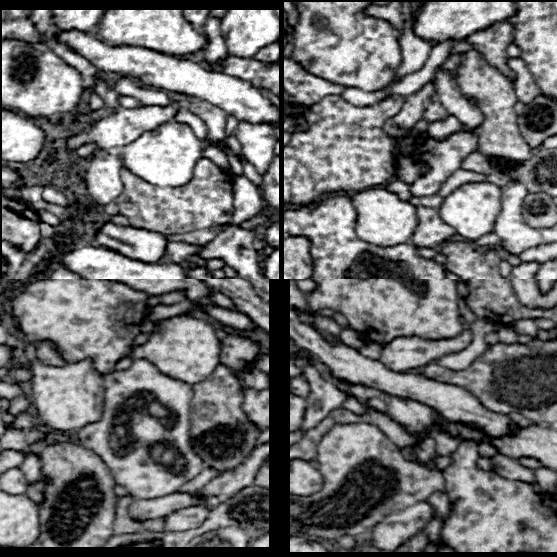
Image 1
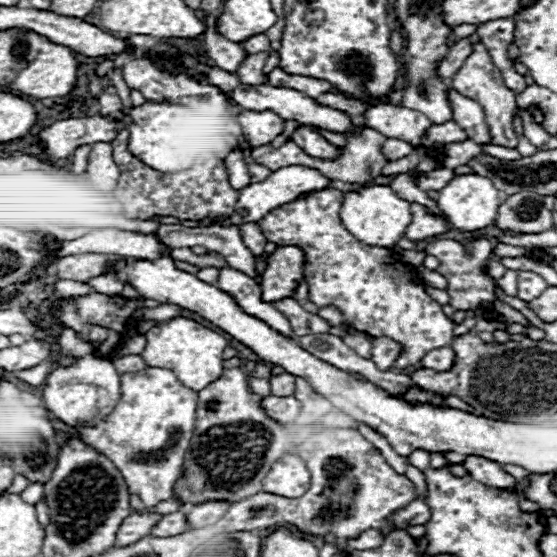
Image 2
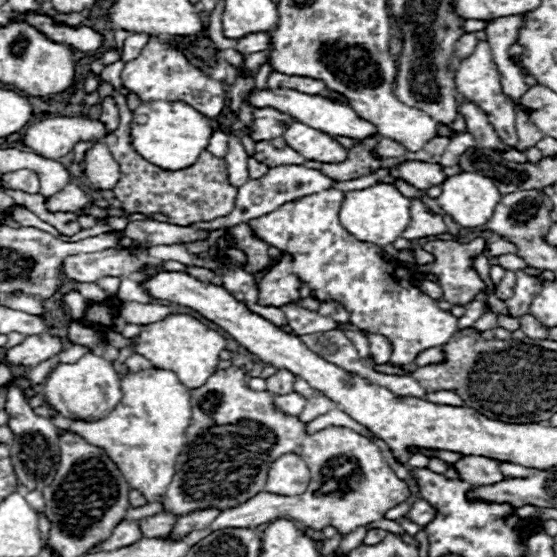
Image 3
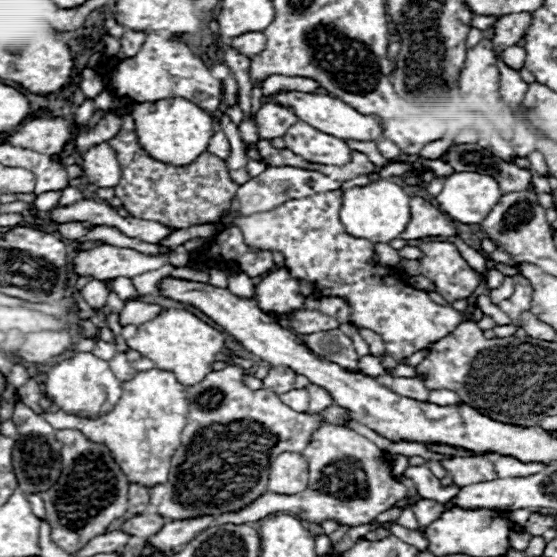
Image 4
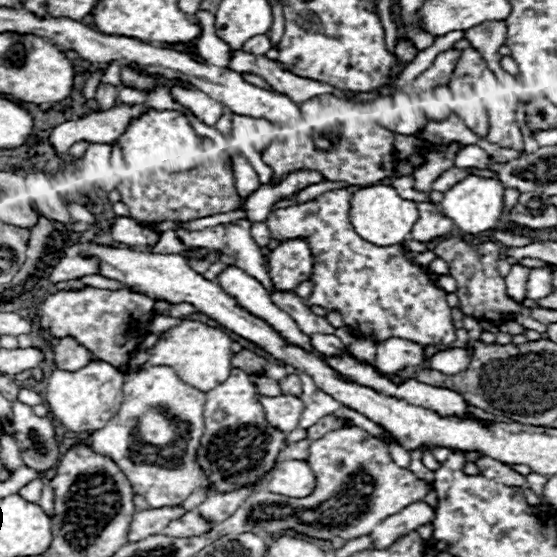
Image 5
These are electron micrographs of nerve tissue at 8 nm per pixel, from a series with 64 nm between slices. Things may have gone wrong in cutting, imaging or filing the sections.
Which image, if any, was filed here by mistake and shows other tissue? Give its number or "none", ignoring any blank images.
none

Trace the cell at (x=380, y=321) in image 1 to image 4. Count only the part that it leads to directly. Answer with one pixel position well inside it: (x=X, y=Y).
(x=307, y=231)

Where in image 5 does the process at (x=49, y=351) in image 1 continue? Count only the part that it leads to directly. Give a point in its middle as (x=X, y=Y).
(x=68, y=356)

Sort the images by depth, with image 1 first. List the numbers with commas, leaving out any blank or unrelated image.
1, 5, 2, 3, 4

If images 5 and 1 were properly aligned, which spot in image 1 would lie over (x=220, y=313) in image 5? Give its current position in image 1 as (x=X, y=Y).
(x=205, y=304)

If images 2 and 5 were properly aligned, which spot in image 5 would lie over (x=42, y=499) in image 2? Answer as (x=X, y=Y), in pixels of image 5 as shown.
(x=47, y=498)

